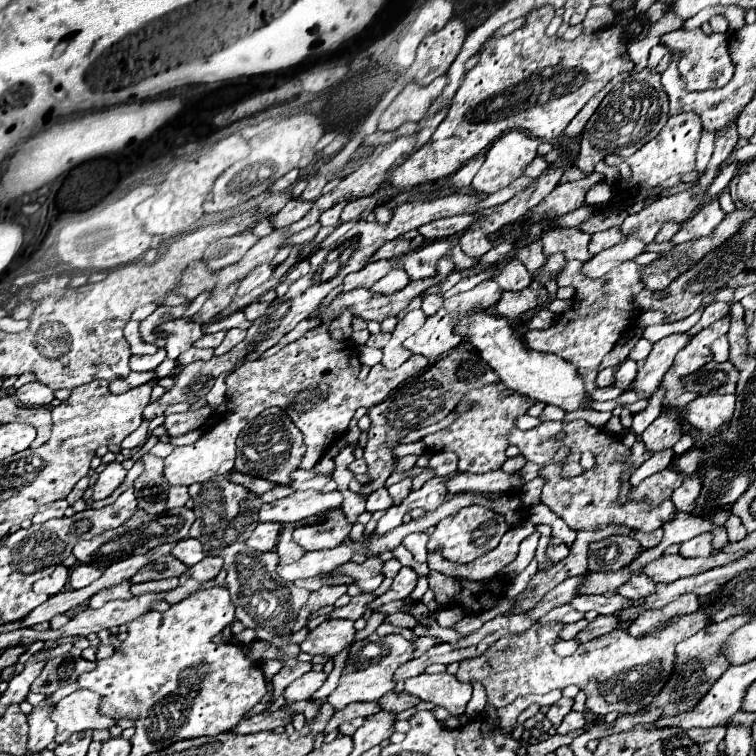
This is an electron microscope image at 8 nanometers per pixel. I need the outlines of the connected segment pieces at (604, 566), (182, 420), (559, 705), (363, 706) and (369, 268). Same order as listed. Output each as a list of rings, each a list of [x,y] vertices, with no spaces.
[[[611,535],[589,545],[589,571],[619,571],[639,555],[639,541],[625,535]]]
[[[203,407],[195,413],[177,413],[177,415],[169,415],[165,417],[165,427],[169,431],[171,437],[177,437],[177,435],[183,435],[187,431],[193,431],[197,427],[201,427],[209,417],[211,417],[211,409],[209,407]]]
[[[561,697],[555,705],[549,707],[547,711],[547,719],[553,723],[553,727],[557,729],[557,725],[561,725],[563,717],[571,711],[571,705],[573,705],[573,699],[567,699],[567,697]]]
[[[367,701],[367,703],[353,703],[353,705],[347,705],[345,709],[341,709],[341,711],[337,711],[335,715],[333,715],[333,719],[327,723],[327,727],[325,727],[325,733],[331,733],[331,731],[335,731],[341,723],[345,723],[345,721],[351,721],[351,719],[355,719],[355,717],[369,717],[369,715],[375,715],[375,713],[379,713],[381,711],[381,705],[379,705],[379,701]]]
[[[375,261],[371,265],[365,265],[361,271],[351,273],[343,281],[343,291],[353,291],[357,287],[369,289],[375,281],[385,277],[393,267],[397,267],[397,261]]]

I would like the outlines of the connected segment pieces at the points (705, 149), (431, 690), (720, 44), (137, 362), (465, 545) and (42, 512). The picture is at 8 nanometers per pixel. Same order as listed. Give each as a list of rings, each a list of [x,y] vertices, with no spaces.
[[[705,131],[703,137],[701,137],[701,143],[699,143],[699,151],[697,151],[697,167],[695,167],[695,171],[699,175],[703,175],[711,155],[713,155],[713,141],[715,141],[715,137],[709,137],[709,133]]]
[[[421,673],[405,681],[405,691],[417,695],[423,701],[431,701],[447,709],[451,715],[463,715],[473,689],[469,683],[461,683],[457,681],[457,677],[449,673],[439,673],[439,675]]]
[[[677,29],[671,33],[661,35],[661,43],[665,43],[671,51],[683,51],[679,61],[679,71],[687,83],[689,91],[705,91],[705,89],[719,89],[733,77],[733,63],[727,51],[727,33],[711,33],[705,35],[701,29],[685,31]]]
[[[157,349],[153,355],[131,355],[131,371],[151,371],[157,369],[165,359],[165,349]]]
[[[473,505],[473,507],[465,507],[461,509],[457,515],[447,517],[443,521],[439,521],[439,525],[435,527],[433,535],[431,535],[431,543],[435,547],[441,549],[441,555],[453,563],[471,563],[473,559],[489,553],[491,549],[495,549],[501,541],[501,537],[507,533],[507,523],[505,517],[501,517],[499,513],[493,513],[487,507],[481,505]]]
[[[63,499],[63,501],[55,501],[55,503],[47,503],[39,509],[39,513],[33,517],[33,523],[45,523],[53,517],[61,517],[65,513],[65,509],[69,507],[69,503]]]

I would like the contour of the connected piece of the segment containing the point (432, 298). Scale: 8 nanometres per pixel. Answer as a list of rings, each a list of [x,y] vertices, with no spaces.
[[[427,295],[427,297],[423,297],[421,309],[423,309],[423,313],[427,317],[433,315],[433,313],[437,313],[437,309],[441,309],[441,307],[443,307],[443,297],[441,295]]]

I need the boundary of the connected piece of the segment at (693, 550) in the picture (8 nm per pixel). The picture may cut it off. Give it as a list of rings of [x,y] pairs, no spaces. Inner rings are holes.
[[[701,533],[689,541],[685,541],[681,545],[681,551],[679,555],[681,557],[709,557],[713,553],[713,547],[711,547],[711,541],[713,541],[713,533]]]

